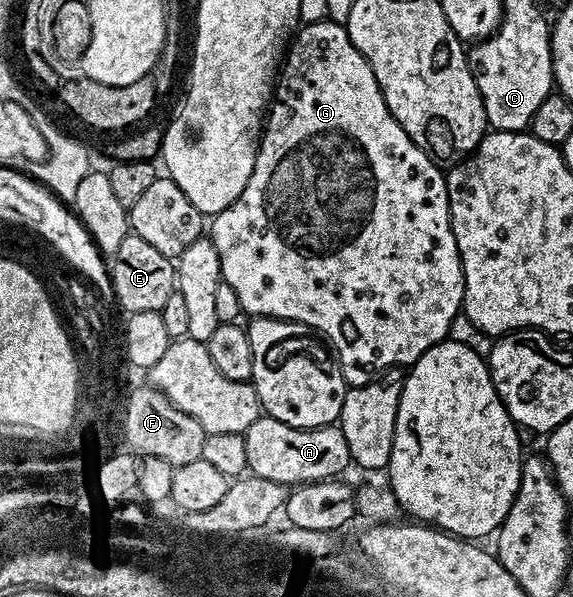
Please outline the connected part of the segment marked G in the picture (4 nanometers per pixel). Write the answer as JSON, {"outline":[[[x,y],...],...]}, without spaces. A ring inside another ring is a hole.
{"outline":[[[331,19],[303,24],[296,31],[279,70],[253,174],[249,174],[245,190],[241,190],[232,204],[210,217],[209,239],[221,262],[222,283],[231,287],[236,302],[248,312],[248,317],[267,316],[271,320],[290,320],[293,324],[304,324],[330,345],[338,363],[348,369],[386,370],[414,364],[417,358],[421,358],[421,354],[425,354],[425,350],[448,339],[453,318],[460,315],[463,307],[463,267],[451,229],[444,169],[421,151],[411,141],[409,134],[405,134],[405,130],[401,130],[397,118],[393,118],[393,114],[389,114],[389,106],[385,106],[385,98],[377,86],[377,78],[373,78],[369,62],[365,62],[357,46],[353,46],[346,27]]]}

